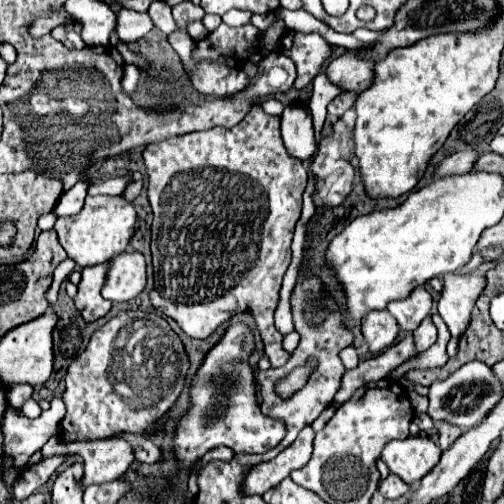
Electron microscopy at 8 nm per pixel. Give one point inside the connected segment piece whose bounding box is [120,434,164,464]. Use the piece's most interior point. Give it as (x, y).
(146, 452)

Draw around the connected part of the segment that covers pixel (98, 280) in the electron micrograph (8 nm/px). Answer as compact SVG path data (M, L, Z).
M106 262L106 264L90 266L90 268L82 270L82 280L78 284L78 294L74 296L74 302L86 322L96 322L96 320L104 318L108 314L108 310L112 308L112 302L108 302L100 296L108 266L110 264Z

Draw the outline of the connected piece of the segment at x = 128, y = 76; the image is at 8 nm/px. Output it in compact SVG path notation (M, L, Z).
M128 64L128 66L124 68L124 78L122 78L122 88L124 88L124 92L126 92L126 94L130 94L130 92L136 88L138 78L140 78L138 68L136 68L136 66L132 66L132 64Z

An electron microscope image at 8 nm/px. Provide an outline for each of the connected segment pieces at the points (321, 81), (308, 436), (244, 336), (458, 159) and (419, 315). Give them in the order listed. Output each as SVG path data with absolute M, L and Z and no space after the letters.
M320 72L320 74L316 76L316 80L314 80L314 90L312 90L312 100L308 102L308 110L310 110L312 120L314 120L317 148L314 156L303 163L307 168L310 166L310 162L314 160L319 150L320 138L322 137L321 132L324 126L324 120L326 120L326 106L328 106L338 94L342 94L342 92L344 92L342 86L334 84L334 82L326 76L326 72Z
M306 426L298 434L294 444L282 450L274 460L260 462L258 466L254 466L248 472L244 480L244 492L246 494L264 494L272 486L280 484L286 476L290 476L292 470L306 466L312 456L312 442L314 442L314 430Z
M234 324L226 330L224 338L208 352L200 370L192 380L192 408L180 420L174 442L176 456L182 466L190 466L216 446L228 446L232 450L250 450L250 454L262 454L278 446L286 428L282 420L268 418L256 404L254 372L248 366L248 358L254 352L254 338L244 324Z
M466 148L466 150L460 150L448 158L444 158L444 162L438 166L436 174L438 176L450 176L450 174L466 174L474 168L476 160L478 160L480 152L476 152L474 148Z
M424 286L412 290L408 298L394 300L392 304L388 304L388 312L398 320L398 326L406 332L414 332L418 324L430 314L430 310L432 296Z

